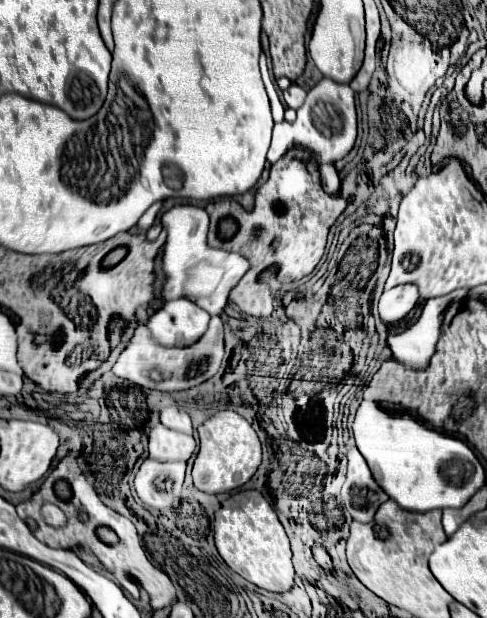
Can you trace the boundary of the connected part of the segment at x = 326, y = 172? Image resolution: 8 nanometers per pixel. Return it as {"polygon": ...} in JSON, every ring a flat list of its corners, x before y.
{"polygon":[[334,164,320,166,320,176,322,176,322,188,328,194,336,194,338,188,340,188,340,178,338,178,338,172,336,172]]}

